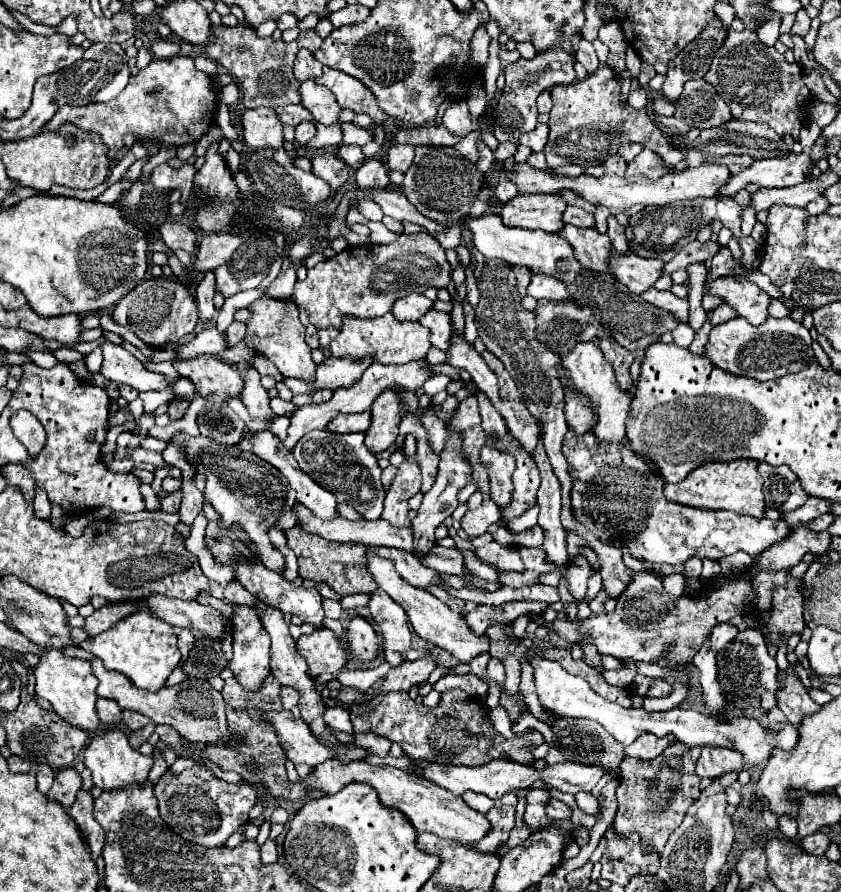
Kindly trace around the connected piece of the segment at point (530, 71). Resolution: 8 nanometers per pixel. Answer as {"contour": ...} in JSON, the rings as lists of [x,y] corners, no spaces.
{"contour":[[[552,45],[548,51],[540,51],[536,57],[532,59],[518,59],[516,63],[508,65],[504,69],[506,75],[506,85],[498,97],[498,105],[494,109],[494,117],[492,121],[492,133],[494,137],[502,143],[502,141],[512,141],[518,143],[518,135],[532,131],[536,127],[536,97],[544,91],[544,89],[552,89],[556,85],[570,85],[576,79],[576,71],[574,71],[574,61],[572,55],[566,53],[560,45]]]}

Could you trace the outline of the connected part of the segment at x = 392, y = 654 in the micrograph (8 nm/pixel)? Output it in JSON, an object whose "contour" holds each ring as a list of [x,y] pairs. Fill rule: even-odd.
{"contour":[[[382,589],[372,593],[368,603],[372,623],[382,637],[382,655],[384,659],[396,667],[402,665],[400,655],[410,649],[412,633],[408,625],[408,617],[400,605],[396,605]]]}

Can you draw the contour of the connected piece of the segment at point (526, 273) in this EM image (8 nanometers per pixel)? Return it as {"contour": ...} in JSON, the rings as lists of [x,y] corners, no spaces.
{"contour":[[[520,265],[520,267],[514,267],[514,273],[516,273],[516,279],[518,279],[518,293],[522,297],[526,297],[526,289],[530,285],[530,279],[532,279],[532,273],[528,267]]]}

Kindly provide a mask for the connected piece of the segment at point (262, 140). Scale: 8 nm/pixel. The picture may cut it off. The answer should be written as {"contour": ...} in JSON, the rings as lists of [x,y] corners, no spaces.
{"contour":[[[268,107],[246,109],[242,113],[242,127],[244,127],[244,143],[248,147],[278,149],[284,143],[282,121],[278,121],[276,113],[272,113],[272,109]]]}

